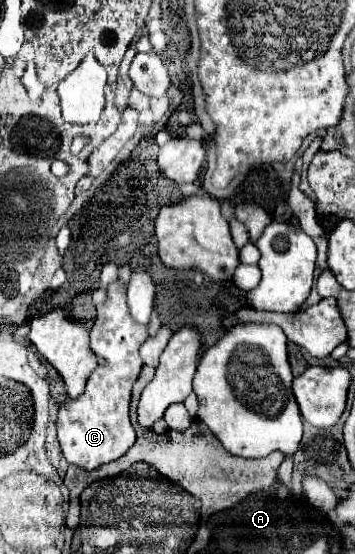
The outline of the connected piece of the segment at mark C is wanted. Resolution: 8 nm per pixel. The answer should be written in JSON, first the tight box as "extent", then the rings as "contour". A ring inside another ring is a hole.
{"extent":[57,280,147,470],"contour":[[[115,280],[107,288],[107,298],[97,306],[95,324],[91,328],[91,350],[103,358],[103,364],[87,380],[85,394],[79,400],[67,400],[57,414],[57,438],[61,452],[69,464],[83,470],[95,470],[107,462],[121,458],[135,444],[135,428],[129,418],[131,388],[143,368],[139,356],[141,344],[147,340],[147,324],[133,320],[127,308],[127,286]]]}

